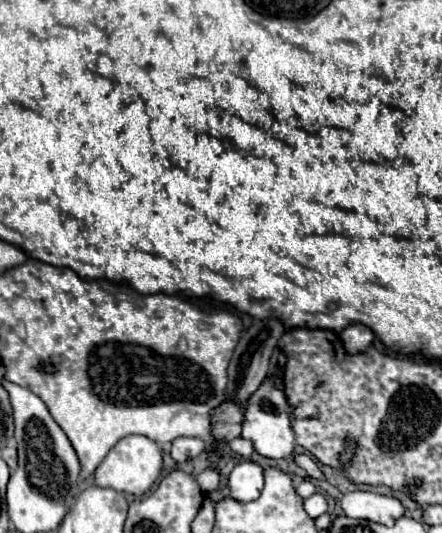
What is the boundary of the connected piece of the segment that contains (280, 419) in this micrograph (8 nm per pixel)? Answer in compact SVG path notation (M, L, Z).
M273 377L265 379L263 385L257 389L257 393L253 393L253 397L247 401L241 437L251 439L255 451L261 453L263 457L285 459L295 453L297 443L295 443L295 435L291 433L291 407L287 405L283 389L273 387Z

